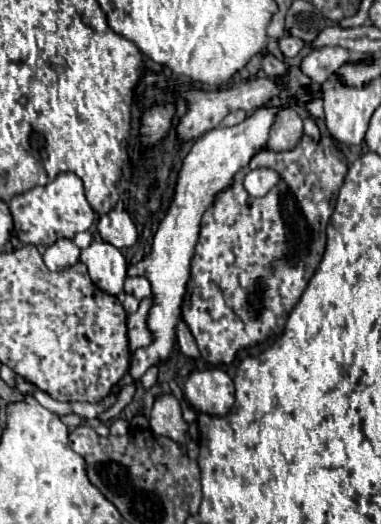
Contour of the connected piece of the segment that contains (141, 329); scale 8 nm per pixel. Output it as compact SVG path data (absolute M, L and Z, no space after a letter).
M148 296L148 298L140 300L138 312L128 316L128 336L130 336L132 350L136 350L140 346L148 346L154 340L154 336L148 328L148 312L150 312L152 304L154 304L154 296Z

